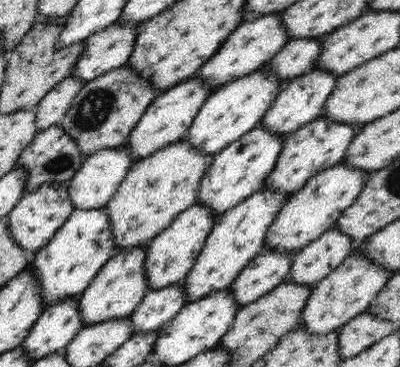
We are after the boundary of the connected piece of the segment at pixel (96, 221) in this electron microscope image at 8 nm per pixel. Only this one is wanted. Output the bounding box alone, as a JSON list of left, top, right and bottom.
[29,208,116,305]

